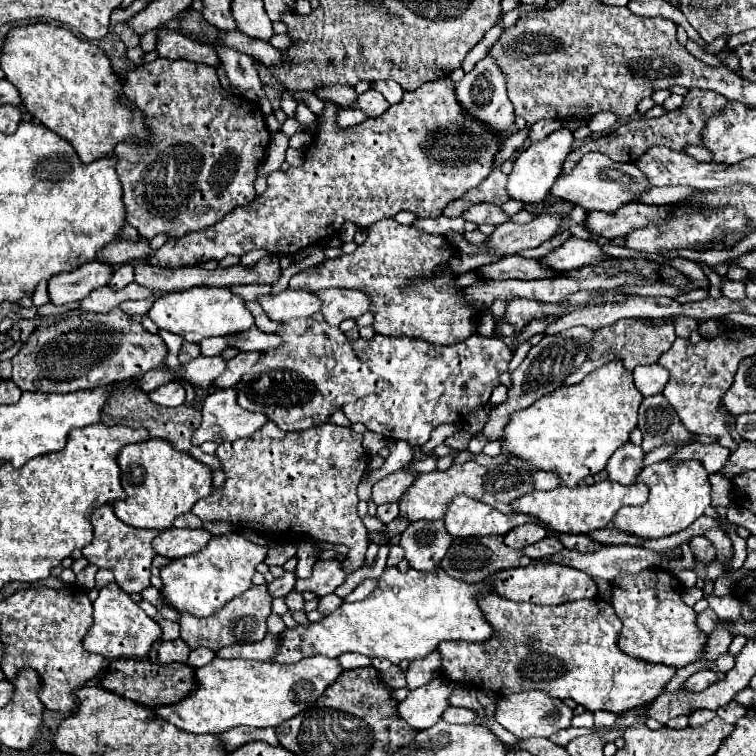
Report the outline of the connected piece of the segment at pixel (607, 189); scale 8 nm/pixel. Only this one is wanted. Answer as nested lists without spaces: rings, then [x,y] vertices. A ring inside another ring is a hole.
[[[586,153],[570,175],[560,175],[556,179],[550,193],[574,205],[582,205],[588,211],[598,209],[612,213],[624,207],[626,203],[638,201],[638,197],[644,193],[644,181],[646,175],[642,175],[642,171],[634,163],[616,163],[602,153]]]

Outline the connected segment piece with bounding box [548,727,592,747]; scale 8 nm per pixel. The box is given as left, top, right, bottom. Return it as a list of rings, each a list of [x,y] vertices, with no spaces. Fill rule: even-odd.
[[[568,727],[568,729],[562,729],[560,733],[550,735],[548,739],[550,739],[552,743],[558,743],[558,745],[566,747],[574,737],[578,737],[578,735],[586,735],[586,733],[590,733],[590,731],[592,731],[592,729],[576,729],[576,727]]]

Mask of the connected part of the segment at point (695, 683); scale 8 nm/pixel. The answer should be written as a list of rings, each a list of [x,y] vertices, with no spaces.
[[[698,671],[698,673],[694,673],[686,683],[684,683],[684,687],[688,689],[688,691],[704,691],[708,685],[712,685],[714,681],[718,679],[718,673],[716,671]]]

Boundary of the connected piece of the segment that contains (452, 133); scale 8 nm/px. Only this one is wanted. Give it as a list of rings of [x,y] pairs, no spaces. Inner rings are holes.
[[[450,77],[424,83],[420,89],[404,93],[402,101],[392,105],[384,115],[368,117],[356,127],[340,127],[338,105],[326,101],[324,105],[322,115],[318,115],[314,143],[308,147],[306,159],[300,167],[270,173],[268,189],[258,195],[252,205],[232,211],[208,229],[186,233],[180,239],[168,239],[158,251],[150,253],[150,263],[158,267],[198,265],[210,259],[220,261],[226,255],[242,257],[254,249],[266,249],[274,255],[294,255],[306,245],[322,243],[338,233],[344,221],[352,221],[358,227],[368,229],[370,223],[394,217],[400,211],[412,211],[420,219],[438,217],[450,201],[460,199],[468,189],[480,185],[488,177],[494,169],[494,155],[498,155],[504,143],[502,135],[492,133],[486,125],[470,119],[470,115],[458,107]]]

